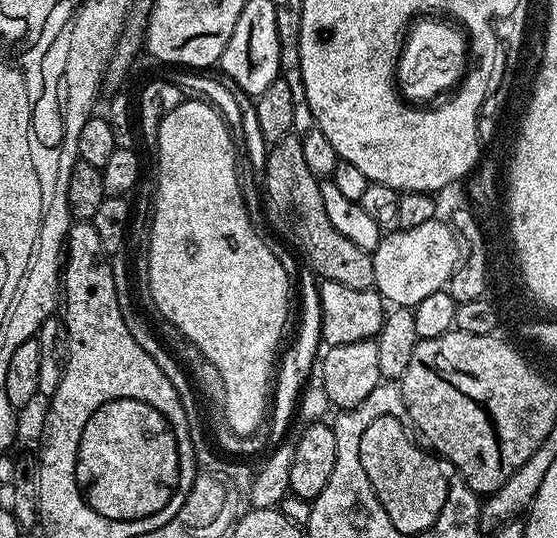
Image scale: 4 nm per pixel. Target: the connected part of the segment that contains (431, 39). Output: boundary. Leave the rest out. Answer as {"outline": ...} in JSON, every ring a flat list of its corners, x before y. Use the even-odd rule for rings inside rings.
{"outline":[[425,17,412,24,405,46,401,49,401,58,397,61,395,82,400,94,409,101,433,99,441,94,444,96,446,92,462,82,467,71,466,36,456,26,448,27,447,24,436,23,433,19,436,18]]}

